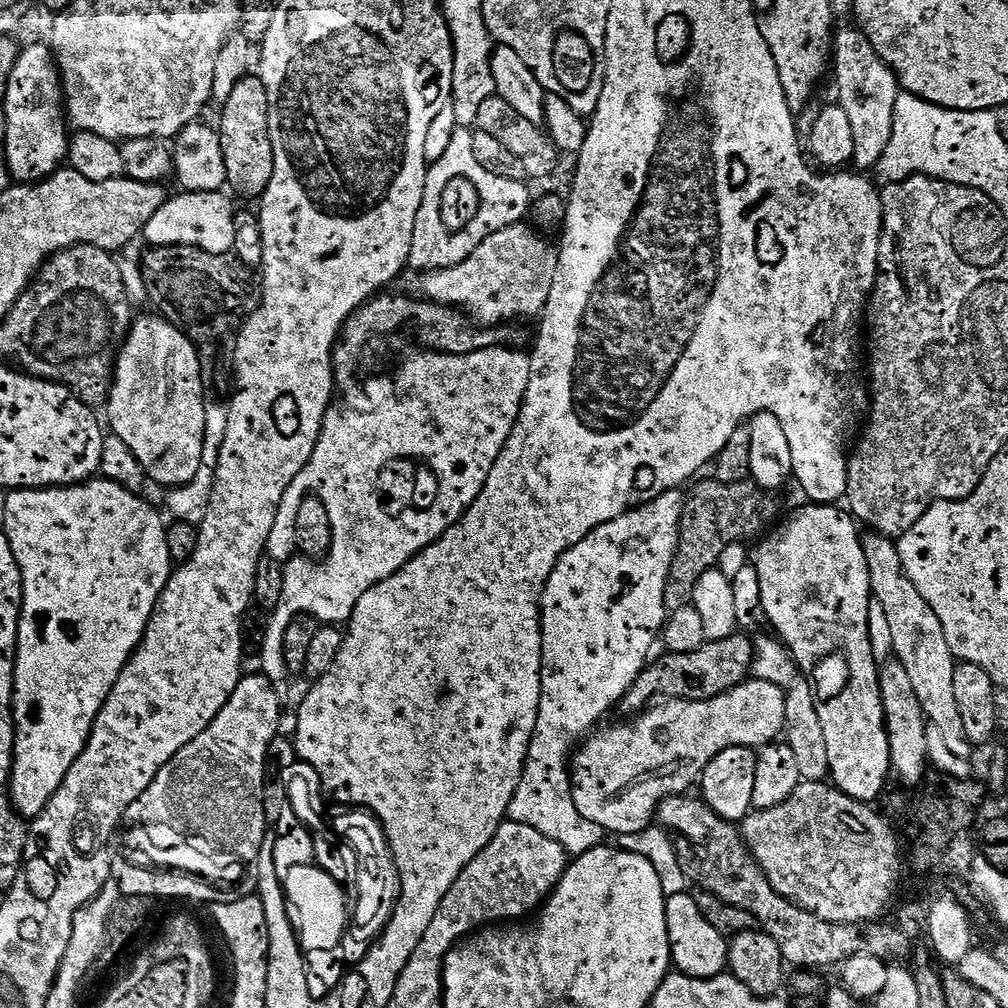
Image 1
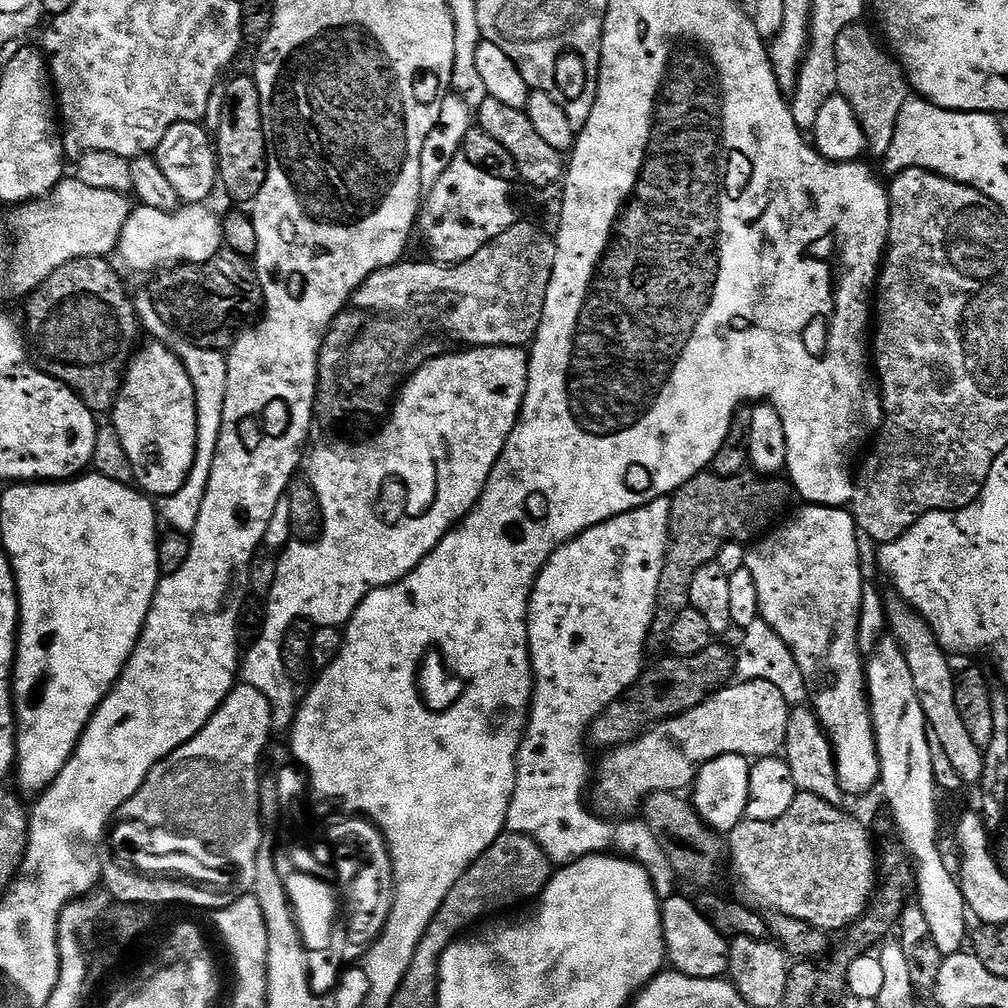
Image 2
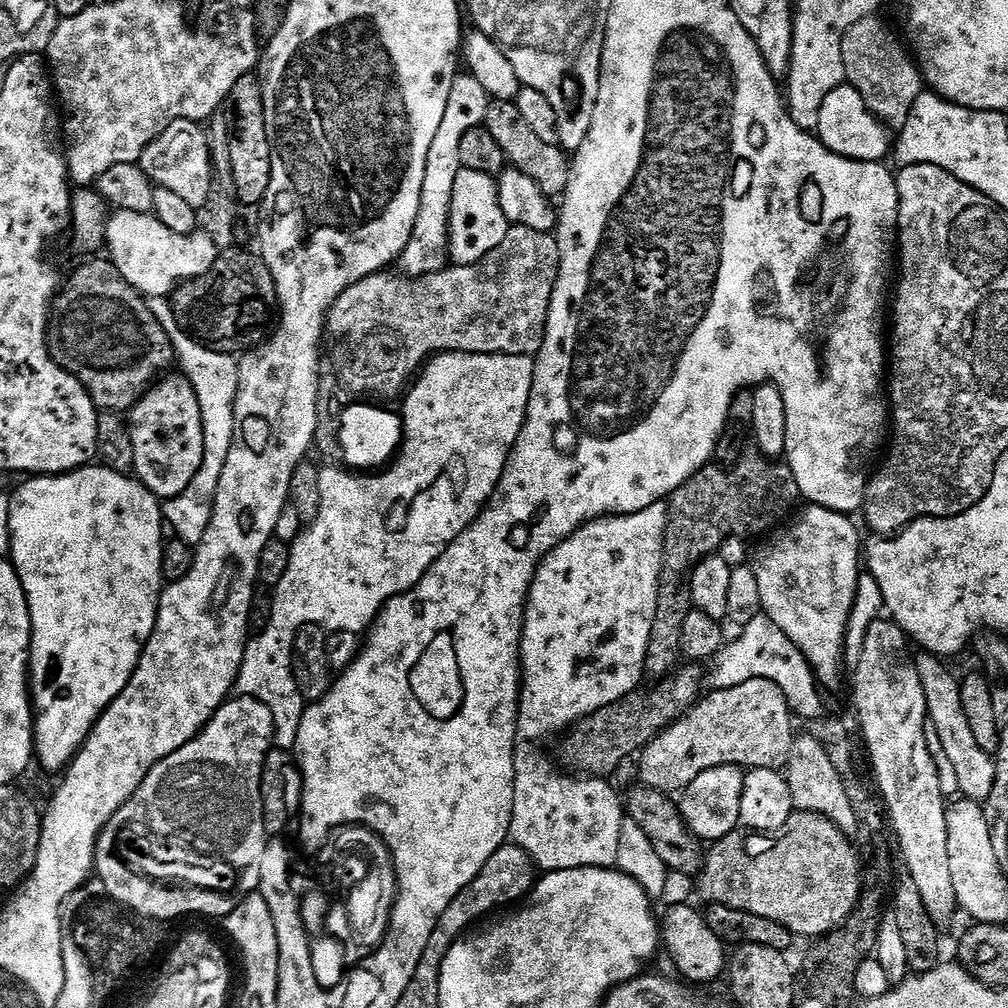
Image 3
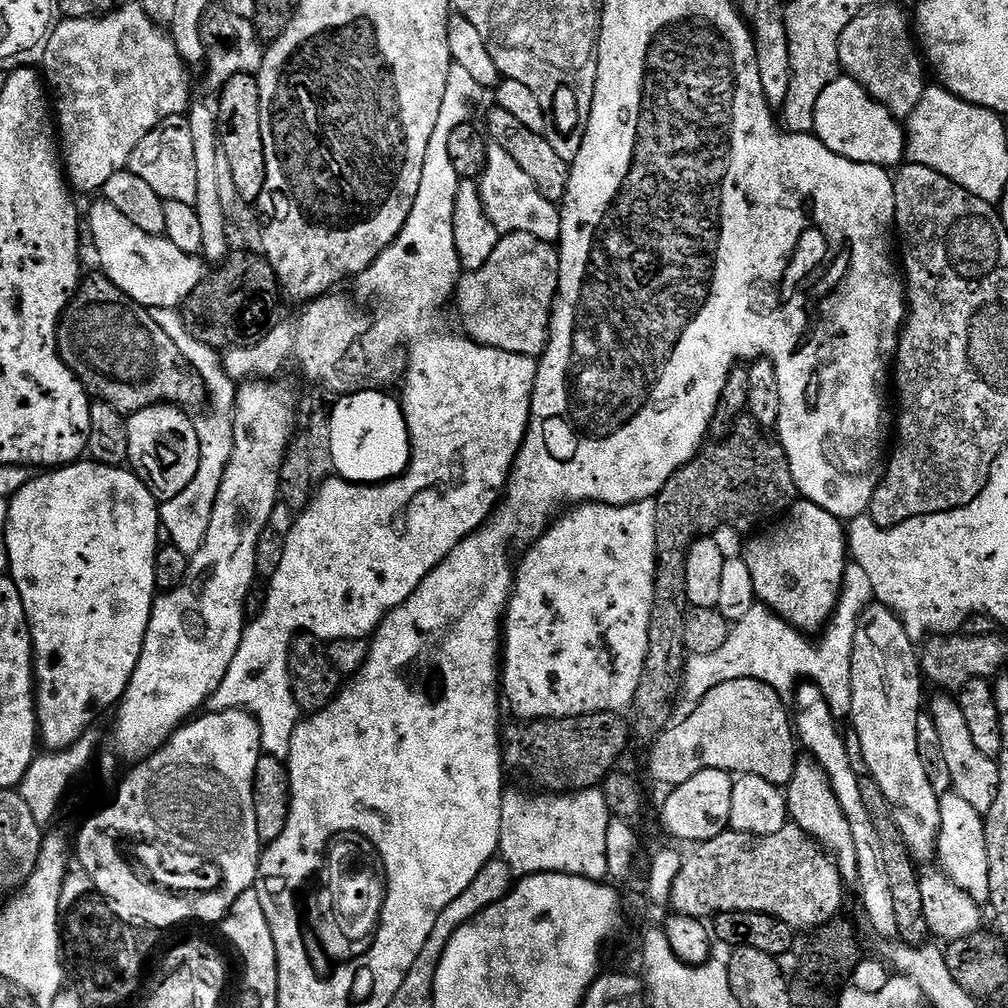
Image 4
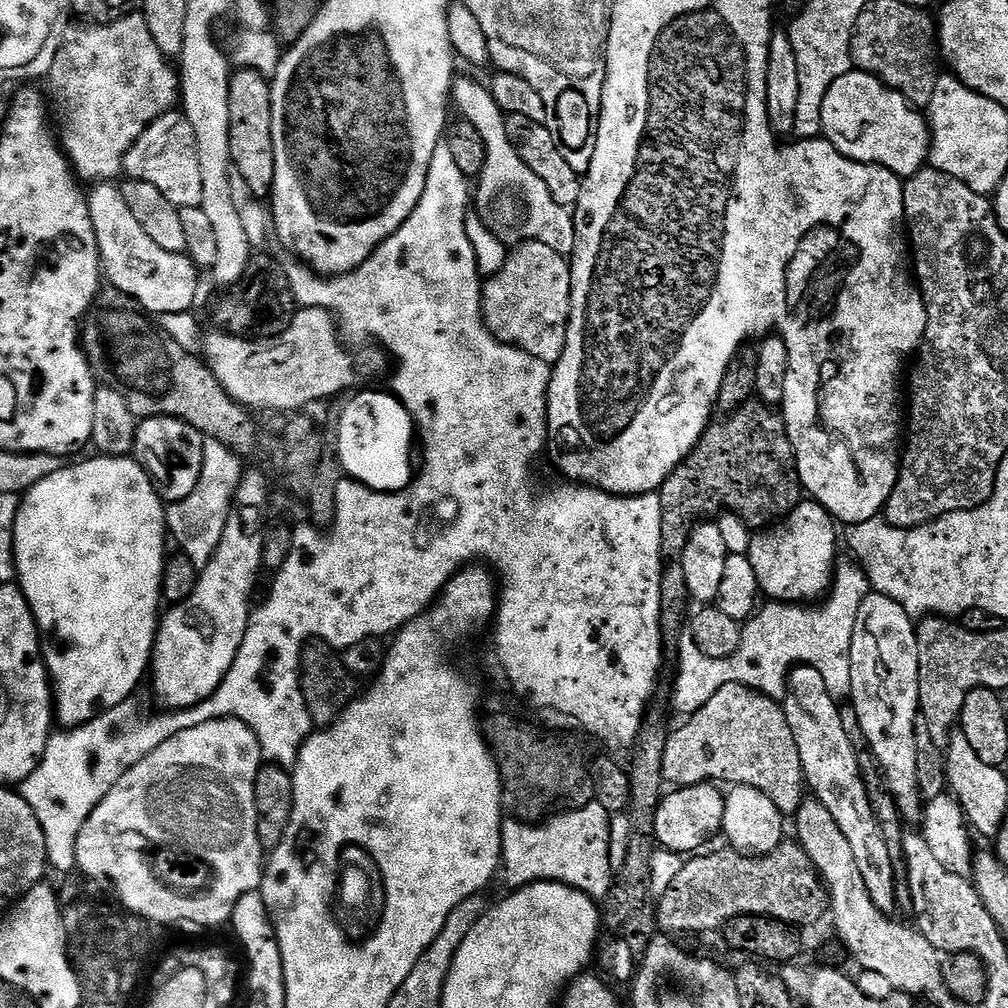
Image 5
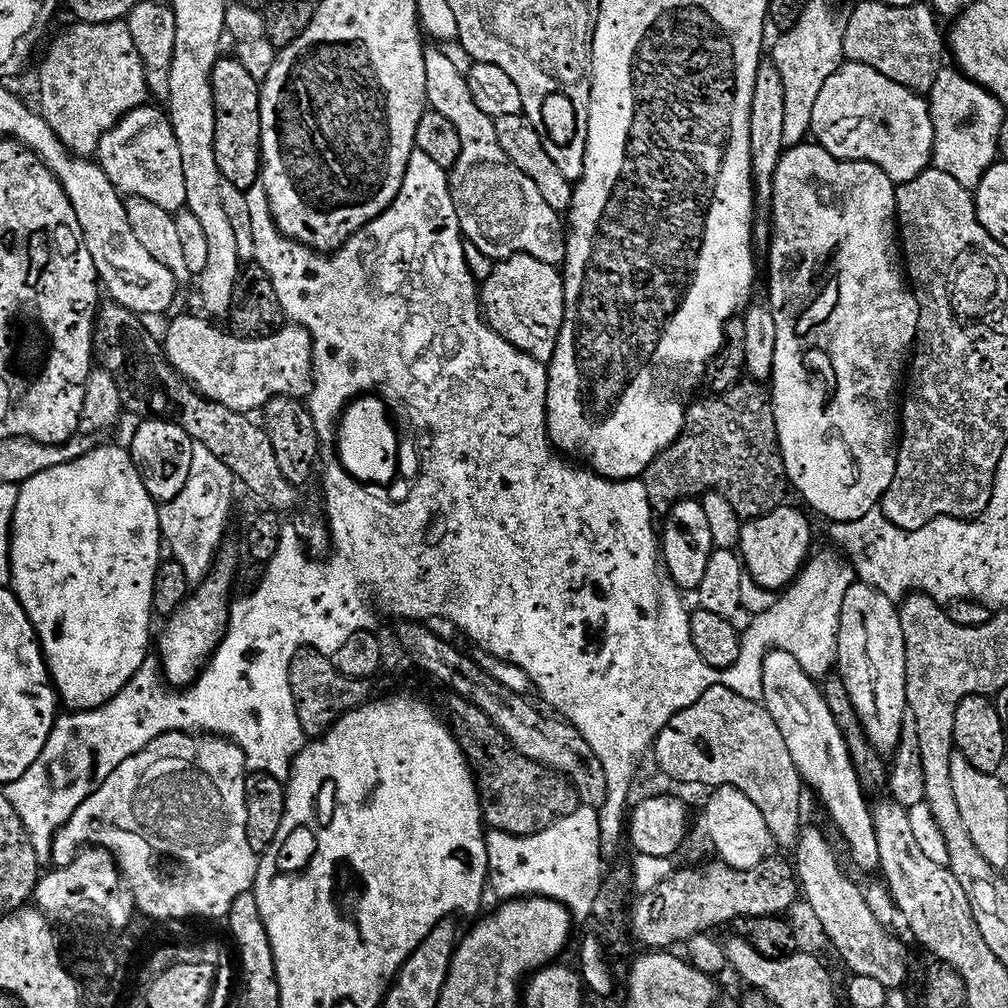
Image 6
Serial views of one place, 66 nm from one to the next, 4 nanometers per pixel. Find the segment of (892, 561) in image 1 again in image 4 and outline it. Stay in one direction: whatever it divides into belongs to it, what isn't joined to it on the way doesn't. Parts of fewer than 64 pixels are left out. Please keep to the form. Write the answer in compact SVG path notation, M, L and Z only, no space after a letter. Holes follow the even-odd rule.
M940 694L932 704L930 722L937 728L942 755L946 758L947 769L950 770L951 791L959 794L964 801L970 802L973 813L987 814L998 794L999 766L993 757L982 754L982 750L974 746L974 737L970 734L966 717L962 715L959 699L948 694Z

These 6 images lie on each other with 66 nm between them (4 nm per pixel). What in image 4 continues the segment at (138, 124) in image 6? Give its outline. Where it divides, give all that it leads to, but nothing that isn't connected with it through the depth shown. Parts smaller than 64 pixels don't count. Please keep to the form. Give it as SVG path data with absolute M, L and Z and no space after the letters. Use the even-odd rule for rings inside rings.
M171 116L160 123L134 150L127 171L149 184L164 201L195 205L198 198L198 168L195 166L194 139L184 116Z

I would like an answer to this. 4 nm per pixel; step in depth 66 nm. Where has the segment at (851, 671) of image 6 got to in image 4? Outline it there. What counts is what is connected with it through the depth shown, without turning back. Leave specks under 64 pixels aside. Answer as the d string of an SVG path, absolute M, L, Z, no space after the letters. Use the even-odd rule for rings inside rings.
M869 604L854 634L850 719L870 773L882 788L912 855L920 862L937 855L936 839L940 836L940 796L930 784L919 753L923 683L917 645L906 634L899 616L885 604Z

